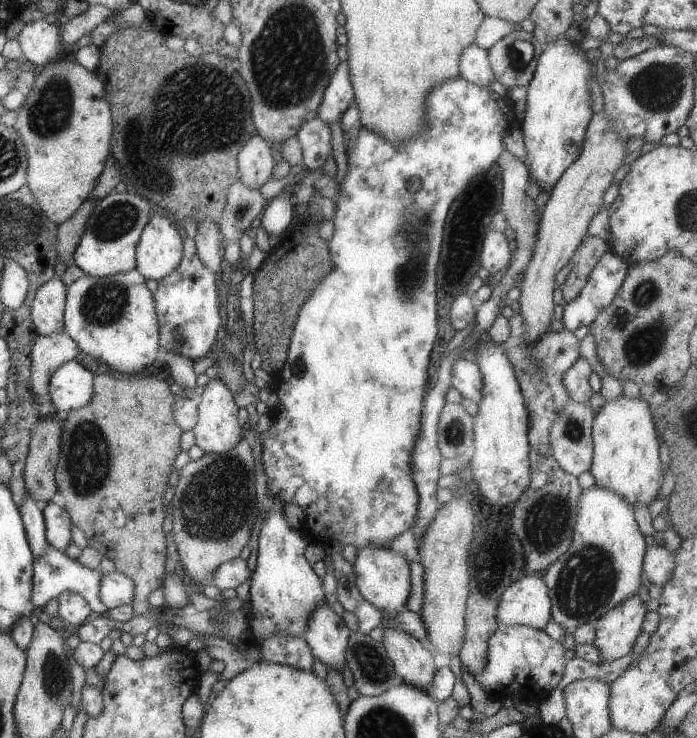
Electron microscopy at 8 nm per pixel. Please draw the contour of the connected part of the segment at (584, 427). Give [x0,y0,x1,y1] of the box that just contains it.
[550,401,593,476]

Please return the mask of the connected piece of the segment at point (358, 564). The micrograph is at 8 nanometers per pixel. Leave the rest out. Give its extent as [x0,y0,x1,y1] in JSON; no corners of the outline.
[351,545,410,617]

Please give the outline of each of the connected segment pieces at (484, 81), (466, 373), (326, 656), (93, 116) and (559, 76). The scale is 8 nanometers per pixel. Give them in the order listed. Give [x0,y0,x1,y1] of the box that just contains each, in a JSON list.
[[459,44,495,88],[451,359,482,403],[302,602,350,673],[13,56,111,225],[521,37,595,191]]

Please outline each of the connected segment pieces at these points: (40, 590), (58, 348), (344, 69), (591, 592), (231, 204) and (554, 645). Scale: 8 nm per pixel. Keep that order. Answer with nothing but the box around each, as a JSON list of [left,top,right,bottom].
[[30,546,106,612],[29,332,79,418],[315,61,354,124],[542,485,647,632],[218,172,266,243],[473,625,566,704]]

